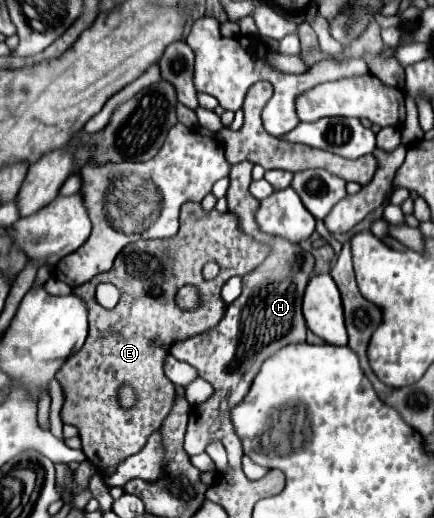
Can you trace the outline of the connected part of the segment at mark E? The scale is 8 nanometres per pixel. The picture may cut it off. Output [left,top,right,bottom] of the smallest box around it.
[57,202,269,472]

